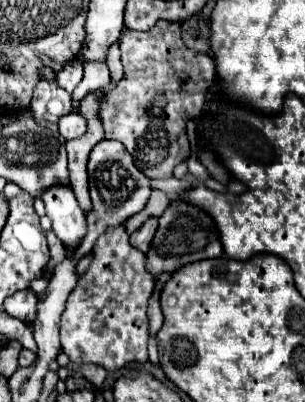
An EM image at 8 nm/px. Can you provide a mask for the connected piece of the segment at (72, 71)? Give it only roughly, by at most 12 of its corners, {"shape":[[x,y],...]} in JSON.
{"shape":[[79,59],[63,63],[57,83],[73,93],[81,77],[83,63]]}

